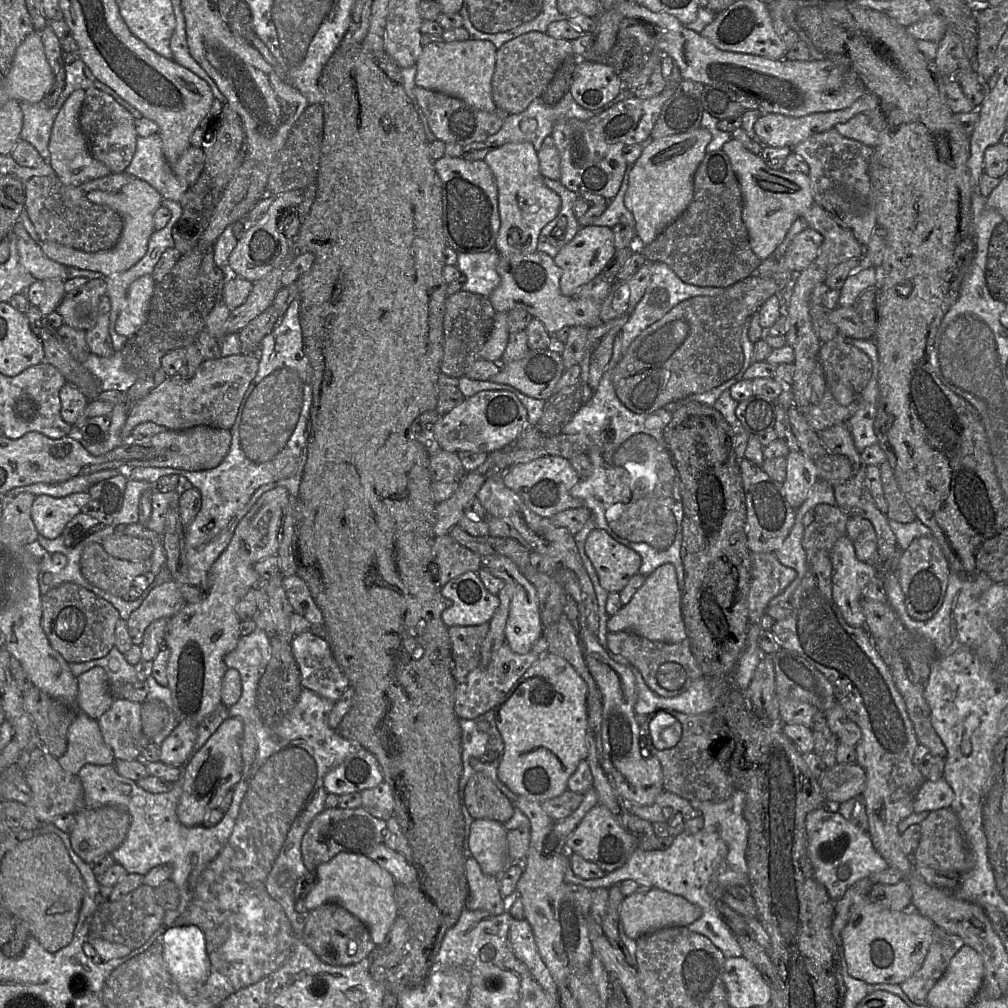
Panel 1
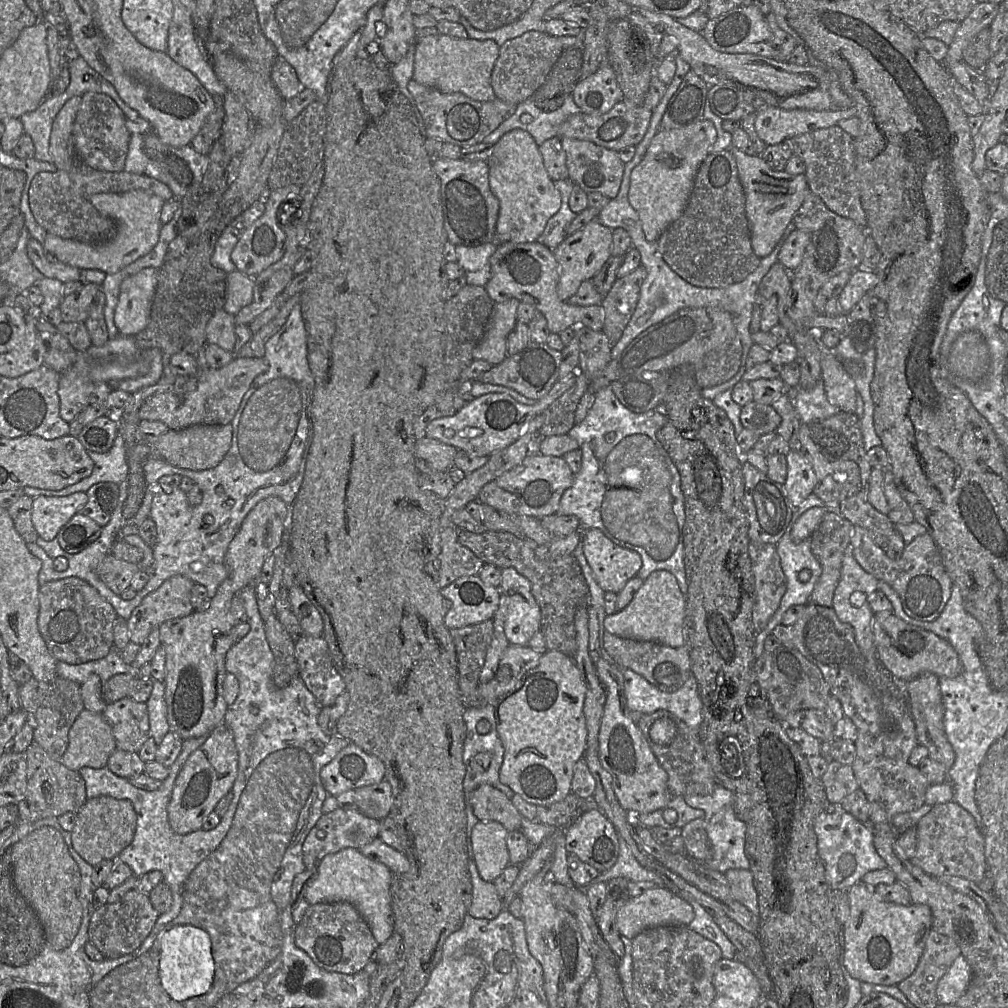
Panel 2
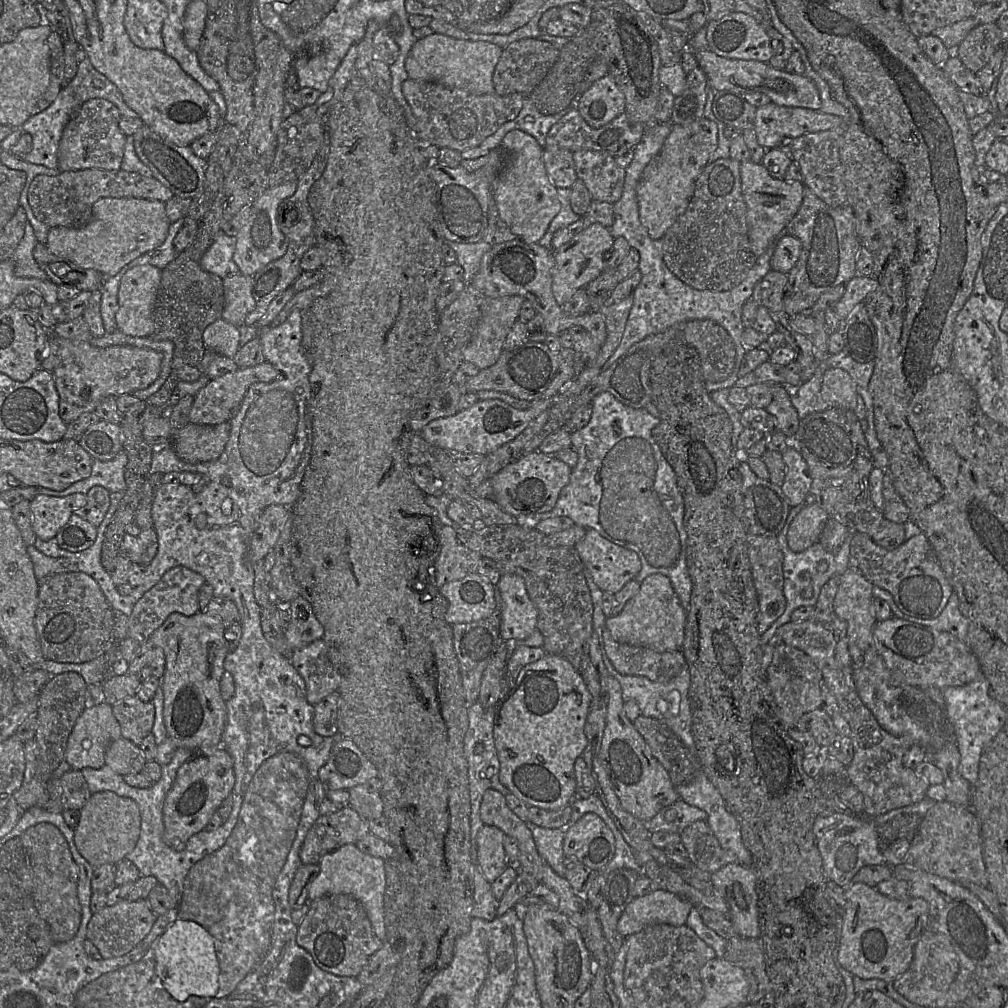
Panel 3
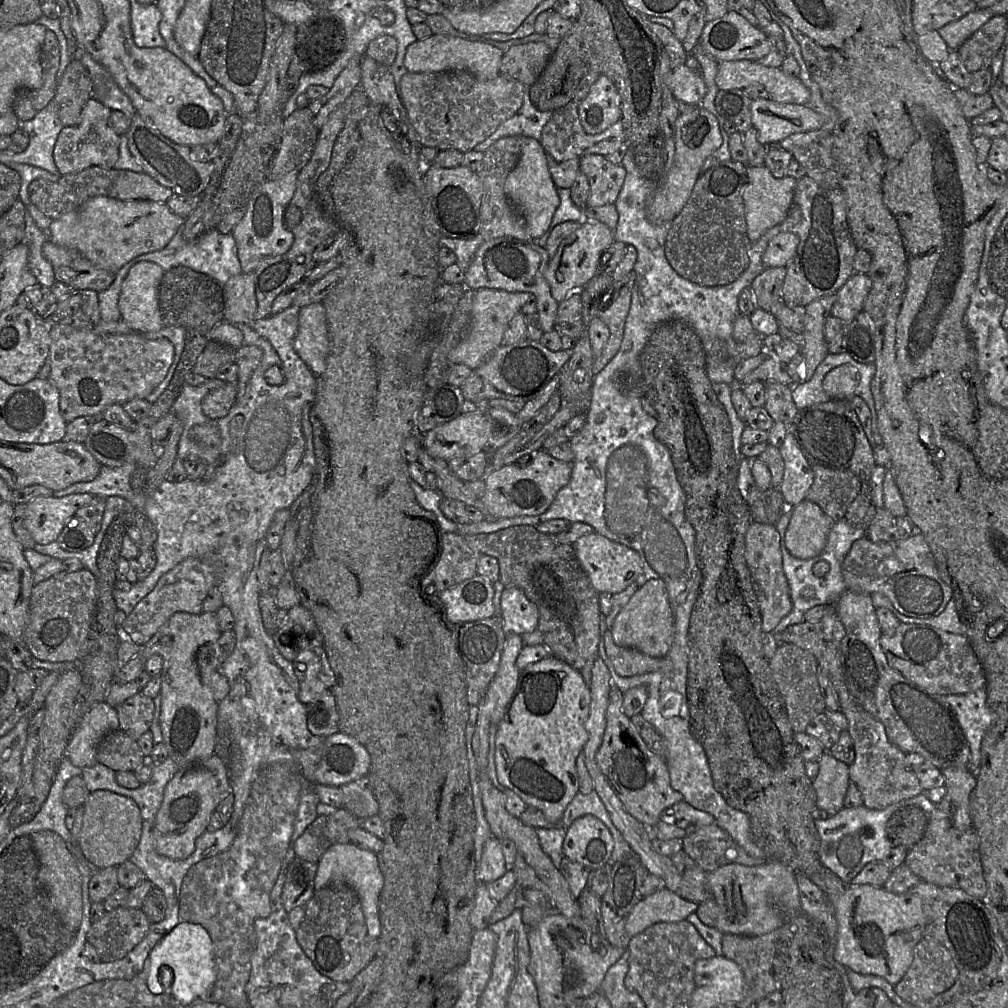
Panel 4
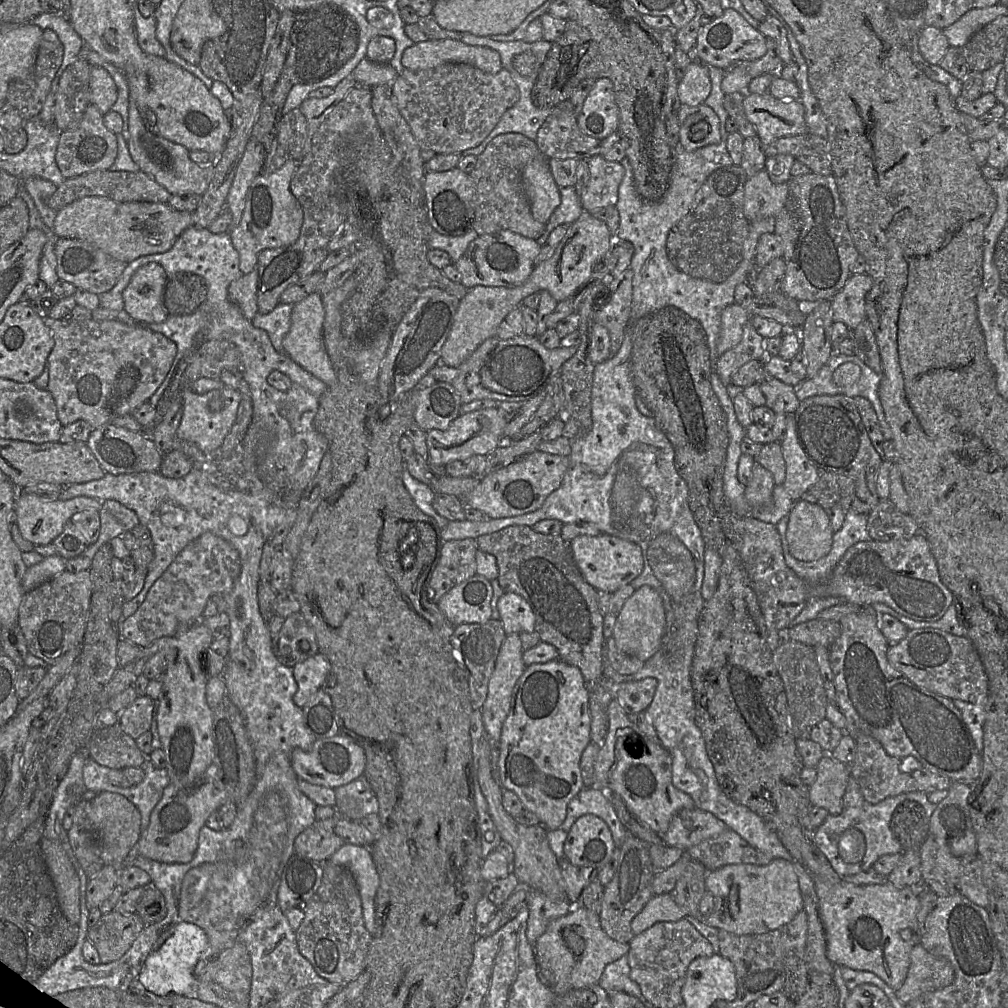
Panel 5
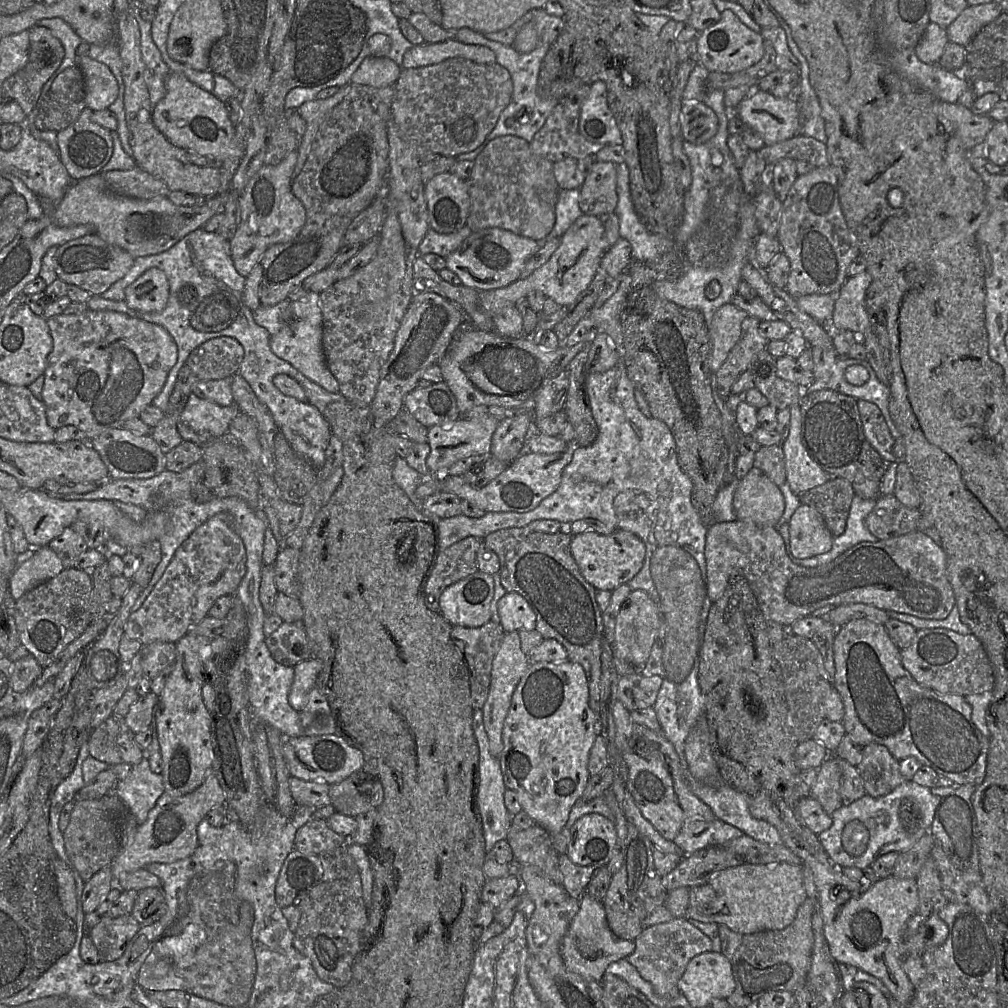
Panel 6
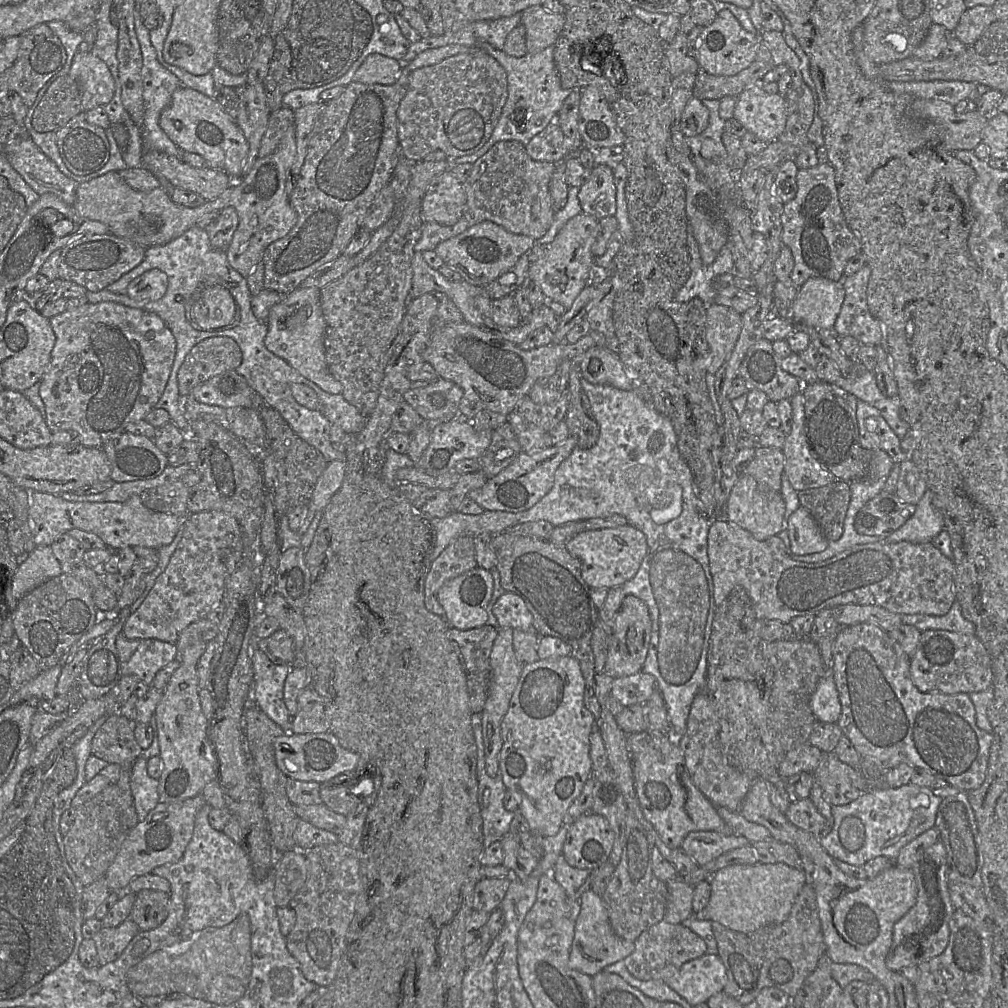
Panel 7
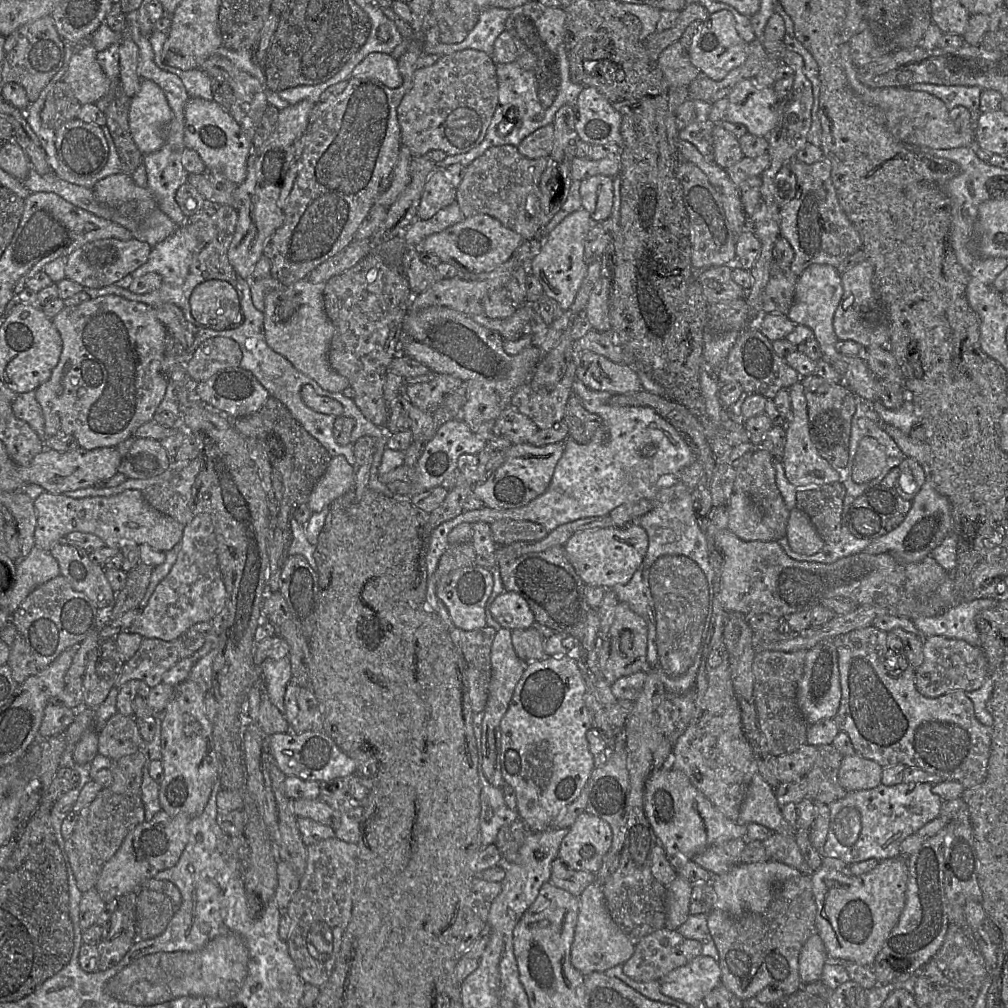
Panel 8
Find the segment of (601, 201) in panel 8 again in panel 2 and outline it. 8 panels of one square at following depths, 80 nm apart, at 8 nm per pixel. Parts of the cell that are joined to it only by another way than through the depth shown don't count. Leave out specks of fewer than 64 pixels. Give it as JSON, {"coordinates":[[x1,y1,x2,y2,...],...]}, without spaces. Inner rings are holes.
{"coordinates":[[561,138,566,152,566,164,569,180,586,193,600,193,609,199,615,198,620,190,624,176,625,164,615,150,601,147,593,142,573,138]]}

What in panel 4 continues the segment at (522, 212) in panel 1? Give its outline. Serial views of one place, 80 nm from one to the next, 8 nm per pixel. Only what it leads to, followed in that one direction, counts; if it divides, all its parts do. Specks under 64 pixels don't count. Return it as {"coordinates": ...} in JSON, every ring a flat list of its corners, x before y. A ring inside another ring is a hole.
{"coordinates":[[519,137,521,137,521,155,517,165,505,180,504,191,524,219,531,239,538,239,548,230,554,213,560,205,560,197,548,168,547,154,540,141,532,137]]}

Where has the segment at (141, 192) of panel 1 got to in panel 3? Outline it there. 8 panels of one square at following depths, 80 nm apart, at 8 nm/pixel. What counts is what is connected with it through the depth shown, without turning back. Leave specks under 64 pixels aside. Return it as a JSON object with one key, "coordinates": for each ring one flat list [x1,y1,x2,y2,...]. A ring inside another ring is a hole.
{"coordinates":[[100,198,93,204,92,215,91,221,82,228,50,228,45,245,52,254,84,269,94,269,104,277,116,275,132,260,159,247,171,224,165,203,158,200]]}

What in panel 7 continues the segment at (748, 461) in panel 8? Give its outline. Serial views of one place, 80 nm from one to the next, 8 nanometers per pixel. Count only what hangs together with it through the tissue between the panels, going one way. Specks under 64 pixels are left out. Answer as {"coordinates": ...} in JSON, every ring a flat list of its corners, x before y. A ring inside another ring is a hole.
{"coordinates":[[757,446,755,456,748,464,744,474,755,478,770,489,780,492,784,474,784,455,782,449]]}

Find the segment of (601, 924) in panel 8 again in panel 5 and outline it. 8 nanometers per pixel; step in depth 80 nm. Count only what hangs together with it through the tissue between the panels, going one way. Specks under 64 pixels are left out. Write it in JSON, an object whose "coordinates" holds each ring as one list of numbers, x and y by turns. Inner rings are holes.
{"coordinates":[[580,904,554,921,533,945,540,980,556,994,573,989,584,989,598,984,605,967,628,955,630,945,610,938,601,927,600,915]]}

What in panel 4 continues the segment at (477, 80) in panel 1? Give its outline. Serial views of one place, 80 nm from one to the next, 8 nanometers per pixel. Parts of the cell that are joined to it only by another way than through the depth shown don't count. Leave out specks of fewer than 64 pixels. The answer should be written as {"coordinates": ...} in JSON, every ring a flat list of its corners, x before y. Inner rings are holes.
{"coordinates":[[433,34,409,45,404,65,408,72,427,73,448,70,465,70,481,81,495,79,500,74,503,52,499,48,481,41,470,41,447,35]]}

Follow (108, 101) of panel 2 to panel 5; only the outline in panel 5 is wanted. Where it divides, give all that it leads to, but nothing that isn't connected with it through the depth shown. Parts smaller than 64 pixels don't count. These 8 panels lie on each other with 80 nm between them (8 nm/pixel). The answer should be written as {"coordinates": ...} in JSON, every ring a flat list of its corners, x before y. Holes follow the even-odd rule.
{"coordinates":[[92,103,84,111,80,124,73,129,61,131,55,161,65,179,96,170,108,170,118,154,116,134,103,124,103,114]]}

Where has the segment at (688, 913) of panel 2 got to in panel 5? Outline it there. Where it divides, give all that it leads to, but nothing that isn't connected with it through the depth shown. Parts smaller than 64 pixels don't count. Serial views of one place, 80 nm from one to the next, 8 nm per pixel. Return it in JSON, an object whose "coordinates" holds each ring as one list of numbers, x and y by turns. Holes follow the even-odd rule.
{"coordinates":[[671,893,654,895,633,918,631,929,639,935,658,922,675,922,686,917]]}

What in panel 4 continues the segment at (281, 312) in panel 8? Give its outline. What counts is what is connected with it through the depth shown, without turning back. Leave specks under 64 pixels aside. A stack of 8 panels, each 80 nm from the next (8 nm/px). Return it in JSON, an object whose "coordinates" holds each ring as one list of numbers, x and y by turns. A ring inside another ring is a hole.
{"coordinates":[[322,302,312,303,299,309,294,349,316,376,325,371,329,336]]}

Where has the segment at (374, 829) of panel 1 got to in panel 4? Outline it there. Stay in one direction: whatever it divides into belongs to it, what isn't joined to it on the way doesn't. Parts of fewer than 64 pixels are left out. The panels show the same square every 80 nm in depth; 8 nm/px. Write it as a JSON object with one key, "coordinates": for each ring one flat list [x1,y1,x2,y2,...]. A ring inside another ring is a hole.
{"coordinates":[[345,808,318,816,294,843,297,858,318,863,332,845,350,843,348,833,361,826,361,821]]}

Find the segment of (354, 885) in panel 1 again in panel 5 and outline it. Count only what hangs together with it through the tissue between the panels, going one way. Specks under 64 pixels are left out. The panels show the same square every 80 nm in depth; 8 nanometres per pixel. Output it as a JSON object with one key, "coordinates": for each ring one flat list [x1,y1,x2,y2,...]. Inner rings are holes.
{"coordinates":[[344,843,328,861,334,865,345,866,353,873,361,897,365,927,374,936,377,929,375,896,380,877,369,846]]}

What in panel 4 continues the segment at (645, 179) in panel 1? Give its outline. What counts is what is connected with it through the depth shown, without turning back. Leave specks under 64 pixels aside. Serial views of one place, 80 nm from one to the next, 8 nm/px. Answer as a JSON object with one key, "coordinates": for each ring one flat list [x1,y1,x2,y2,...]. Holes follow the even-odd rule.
{"coordinates":[[701,105,684,107,675,121,673,135,675,156,670,170,659,180,659,185,647,205,647,219,654,225,672,222,688,201,694,185,701,175,706,158,722,144,717,118]]}

